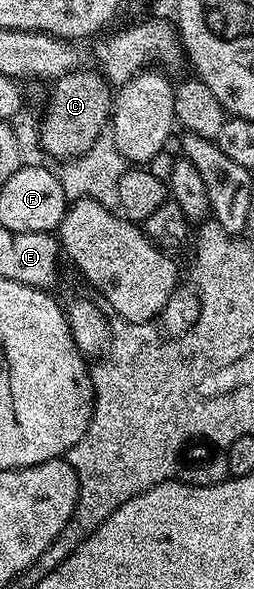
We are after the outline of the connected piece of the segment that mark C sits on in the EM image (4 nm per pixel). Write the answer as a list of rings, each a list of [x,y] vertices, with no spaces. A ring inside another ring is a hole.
[[[83,66],[54,81],[47,113],[38,121],[39,145],[51,160],[66,162],[86,155],[98,141],[99,135],[108,131],[113,103],[113,88],[105,77],[90,67]],[[91,71],[91,72],[90,72]],[[51,96],[51,101],[50,100]]]

